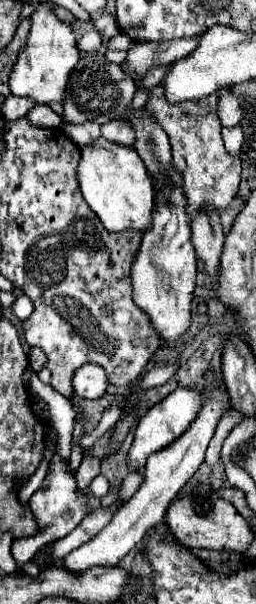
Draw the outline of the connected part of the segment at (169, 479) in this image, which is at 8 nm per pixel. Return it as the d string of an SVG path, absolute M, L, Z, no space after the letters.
M204 384L202 394L204 394L204 406L196 422L190 426L190 430L186 430L172 446L168 446L168 450L160 450L158 454L152 454L152 458L148 458L144 470L144 484L140 486L140 490L114 514L112 522L98 536L94 536L82 548L76 548L64 558L64 568L68 568L70 572L82 572L92 566L116 566L146 536L146 532L152 530L164 518L174 496L186 486L186 482L204 462L204 452L208 448L210 438L214 436L216 424L224 408L222 396L216 392L214 386Z

